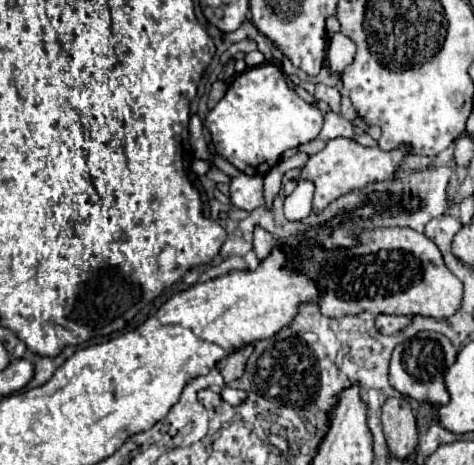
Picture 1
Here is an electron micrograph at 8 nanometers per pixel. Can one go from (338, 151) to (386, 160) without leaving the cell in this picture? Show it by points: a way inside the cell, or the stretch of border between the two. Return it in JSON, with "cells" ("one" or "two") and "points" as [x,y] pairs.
{"cells":"one","points":[[358,171]]}

